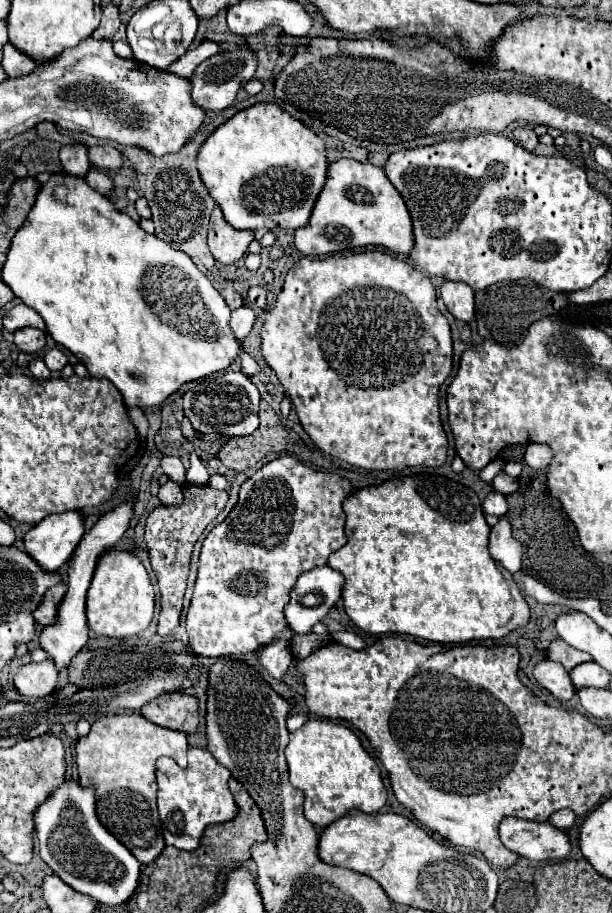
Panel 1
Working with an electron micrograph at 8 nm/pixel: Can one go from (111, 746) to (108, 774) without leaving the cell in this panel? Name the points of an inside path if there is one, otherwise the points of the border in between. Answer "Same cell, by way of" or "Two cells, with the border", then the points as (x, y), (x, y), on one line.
Same cell, by way of (103, 758)

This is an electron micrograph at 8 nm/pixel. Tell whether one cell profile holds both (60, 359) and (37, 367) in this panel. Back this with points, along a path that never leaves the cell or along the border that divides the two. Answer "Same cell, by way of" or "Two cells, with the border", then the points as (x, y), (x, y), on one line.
Two cells, with the border (41, 355), (44, 359), (44, 362), (46, 363), (46, 366), (48, 366), (48, 368), (52, 372)

